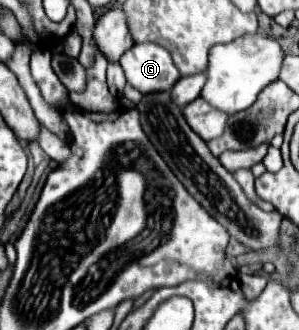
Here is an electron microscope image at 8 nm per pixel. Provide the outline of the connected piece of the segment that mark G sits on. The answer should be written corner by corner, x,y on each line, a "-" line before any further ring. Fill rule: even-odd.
135,44
119,60
127,84
141,94
151,94
155,90
171,90
181,78
175,68
171,54
157,44

